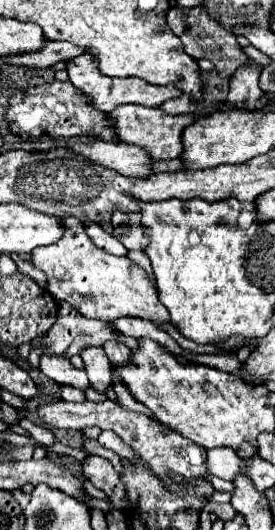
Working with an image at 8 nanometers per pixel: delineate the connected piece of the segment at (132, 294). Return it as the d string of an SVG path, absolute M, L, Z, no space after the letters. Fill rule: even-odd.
M78 218L62 220L62 228L64 236L58 242L32 250L32 264L46 274L48 292L56 300L66 300L86 318L104 322L120 316L140 316L154 324L170 320L166 306L158 300L156 288L140 266L126 256L114 256L98 248Z

